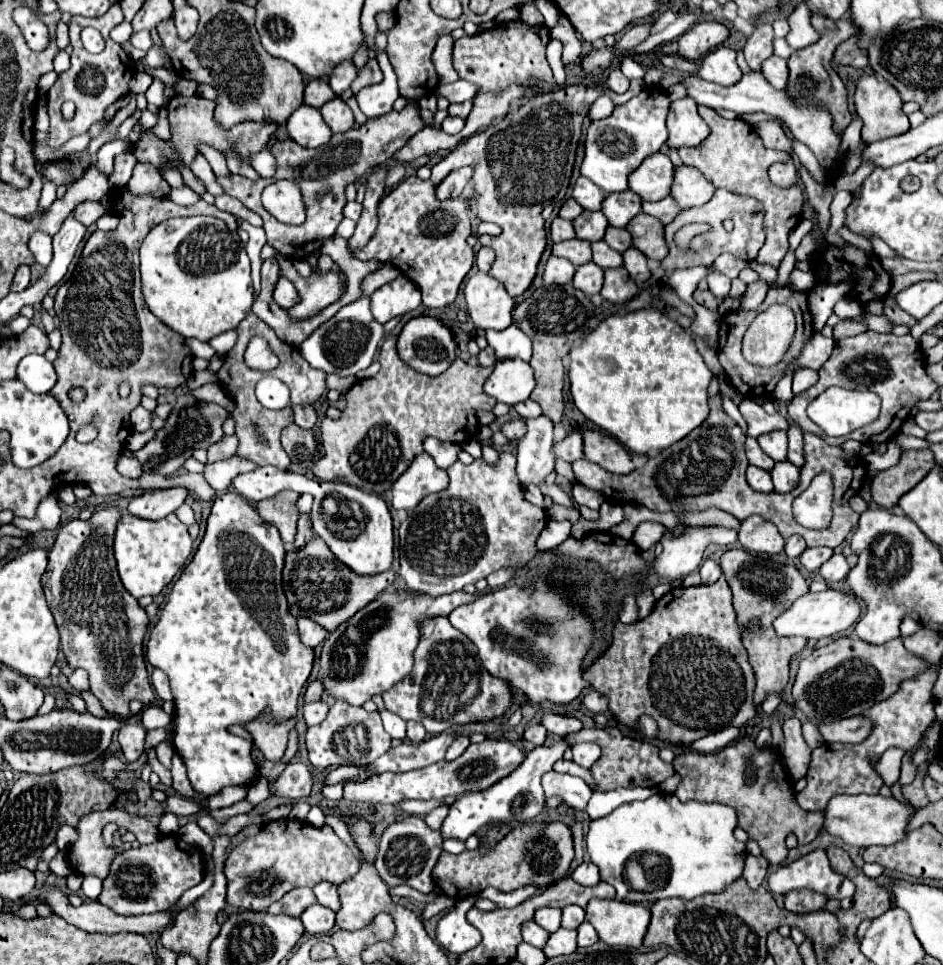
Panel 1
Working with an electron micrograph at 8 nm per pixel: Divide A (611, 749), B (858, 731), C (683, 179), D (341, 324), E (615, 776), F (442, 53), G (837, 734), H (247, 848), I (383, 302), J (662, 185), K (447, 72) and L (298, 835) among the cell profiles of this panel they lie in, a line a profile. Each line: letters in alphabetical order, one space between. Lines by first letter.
A E
B G
C
D
F K
H L
I
J

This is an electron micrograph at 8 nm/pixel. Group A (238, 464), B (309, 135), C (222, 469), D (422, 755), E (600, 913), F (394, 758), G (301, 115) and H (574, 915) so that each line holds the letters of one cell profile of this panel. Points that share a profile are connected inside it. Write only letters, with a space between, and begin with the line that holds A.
A C
B G
D F
E
H

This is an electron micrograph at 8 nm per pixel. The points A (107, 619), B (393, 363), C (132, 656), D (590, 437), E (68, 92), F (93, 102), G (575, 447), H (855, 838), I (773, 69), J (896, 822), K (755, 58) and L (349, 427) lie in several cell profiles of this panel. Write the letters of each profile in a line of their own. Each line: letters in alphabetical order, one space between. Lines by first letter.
A C
B L
D
E F
G
H J
I
K

